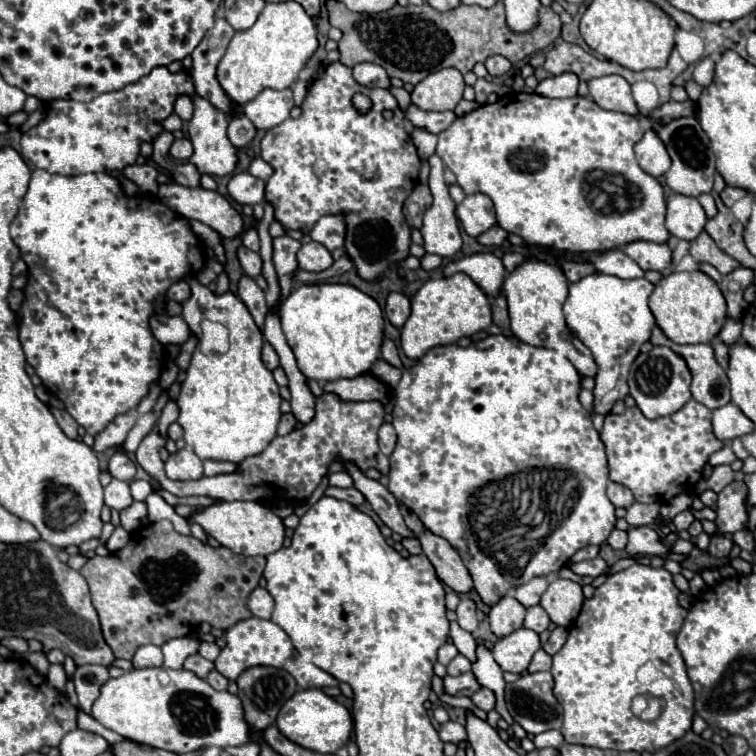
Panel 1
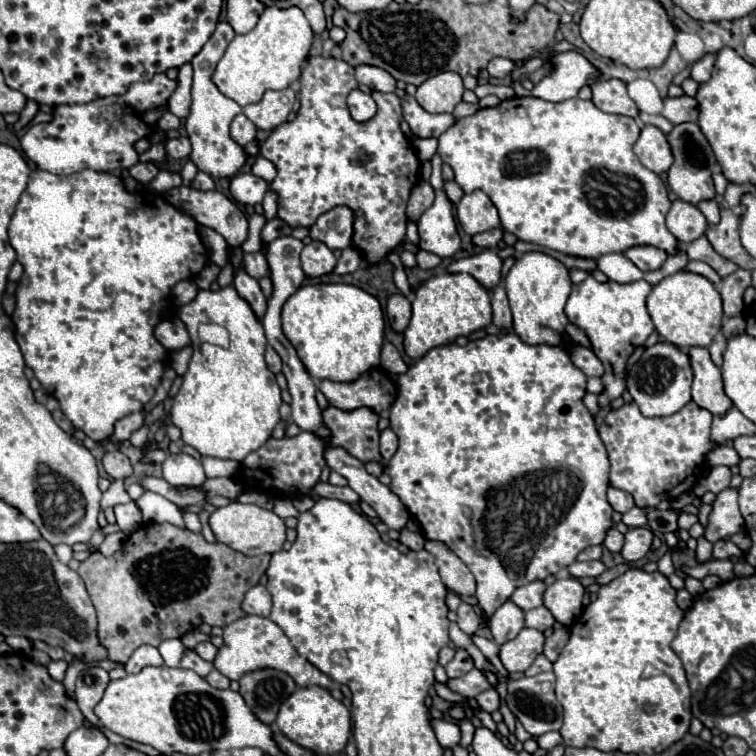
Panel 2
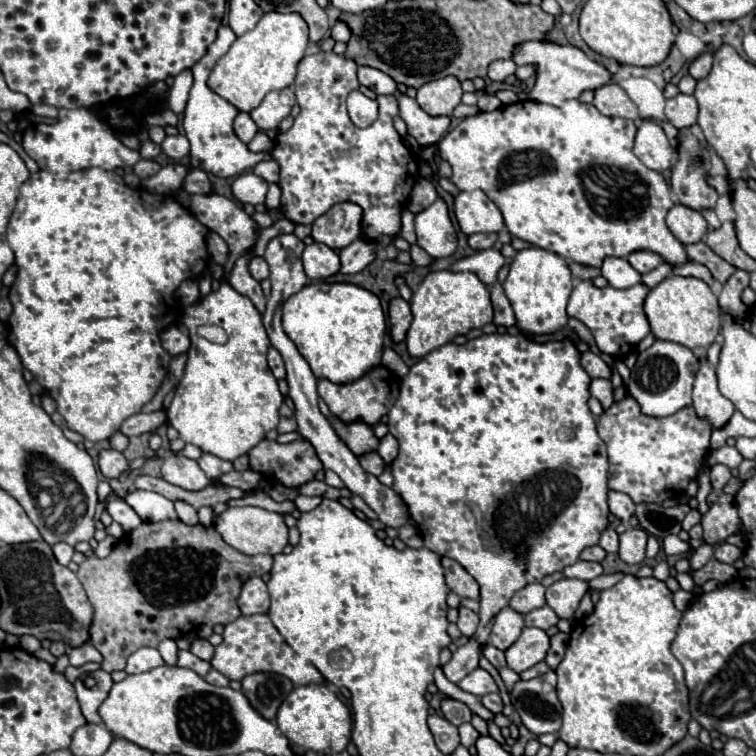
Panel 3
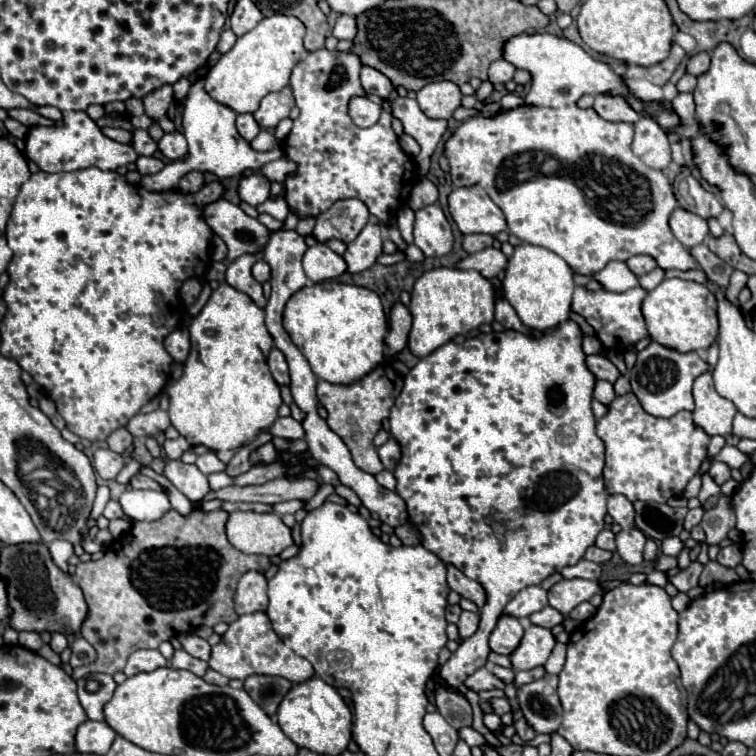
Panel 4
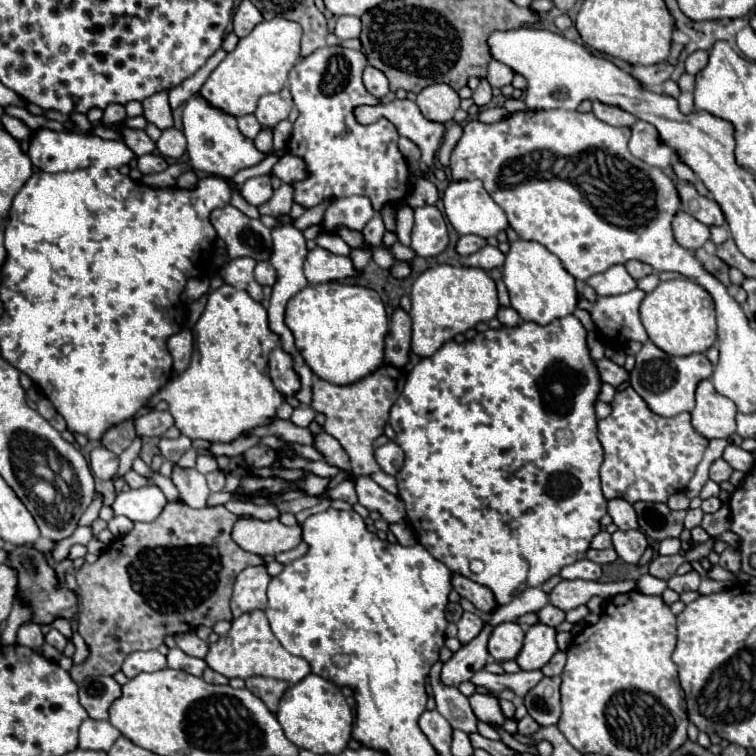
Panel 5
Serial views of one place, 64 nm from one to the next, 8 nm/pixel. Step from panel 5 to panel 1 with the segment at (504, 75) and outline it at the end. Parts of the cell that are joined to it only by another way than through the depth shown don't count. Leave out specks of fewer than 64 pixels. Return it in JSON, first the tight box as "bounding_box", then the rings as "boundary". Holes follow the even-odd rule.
{"bounding_box":[486,56,512,76],"boundary":[[[490,56],[490,58],[486,60],[486,68],[488,68],[488,72],[490,72],[492,76],[504,76],[506,72],[510,72],[512,64],[510,64],[510,60],[506,60],[504,56]]]}

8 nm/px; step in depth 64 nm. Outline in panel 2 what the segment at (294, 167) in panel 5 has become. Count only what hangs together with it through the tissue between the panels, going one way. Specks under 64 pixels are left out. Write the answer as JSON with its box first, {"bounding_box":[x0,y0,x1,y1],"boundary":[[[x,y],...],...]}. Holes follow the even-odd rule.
{"bounding_box":[252,156,276,182],"boundary":[[[256,156],[256,162],[252,164],[252,174],[264,178],[266,182],[272,182],[276,178],[276,166],[270,160],[266,160],[262,156]]]}

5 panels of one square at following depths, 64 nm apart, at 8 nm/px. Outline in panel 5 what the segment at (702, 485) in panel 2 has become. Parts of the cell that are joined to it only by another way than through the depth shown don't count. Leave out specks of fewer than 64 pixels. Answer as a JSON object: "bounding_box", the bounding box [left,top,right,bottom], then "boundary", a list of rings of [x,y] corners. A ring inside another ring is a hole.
{"bounding_box":[710,460,734,482],"boundary":[[[716,460],[712,466],[710,466],[710,480],[714,480],[714,482],[724,482],[724,480],[728,480],[730,478],[730,474],[732,474],[734,470],[732,470],[732,466],[726,462],[726,460]]]}

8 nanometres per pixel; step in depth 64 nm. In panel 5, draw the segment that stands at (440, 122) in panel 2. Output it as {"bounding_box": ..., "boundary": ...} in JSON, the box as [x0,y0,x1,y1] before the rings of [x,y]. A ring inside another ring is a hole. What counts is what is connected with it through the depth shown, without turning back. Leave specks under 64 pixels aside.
{"bounding_box":[356,100,444,172],"boundary":[[[392,100],[388,104],[380,104],[376,108],[366,108],[366,105],[356,108],[356,120],[364,125],[372,124],[381,117],[388,118],[400,136],[412,140],[420,150],[420,168],[424,172],[430,170],[434,154],[444,136],[444,124],[426,120],[414,102],[406,100]]]}

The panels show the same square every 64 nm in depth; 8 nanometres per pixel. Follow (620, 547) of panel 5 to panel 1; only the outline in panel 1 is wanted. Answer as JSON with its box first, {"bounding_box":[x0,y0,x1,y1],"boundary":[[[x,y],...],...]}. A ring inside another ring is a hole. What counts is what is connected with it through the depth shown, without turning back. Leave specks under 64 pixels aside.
{"bounding_box":[626,526,668,558],"boundary":[[[638,526],[628,530],[628,544],[626,544],[626,554],[636,558],[636,556],[668,556],[668,548],[660,544],[658,534],[650,526]]]}

